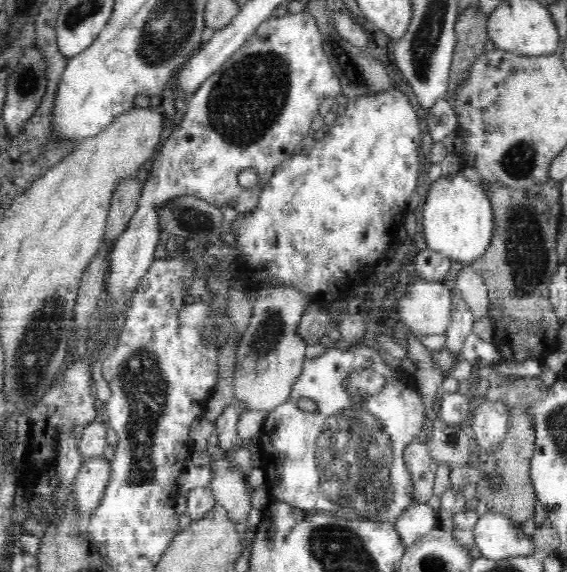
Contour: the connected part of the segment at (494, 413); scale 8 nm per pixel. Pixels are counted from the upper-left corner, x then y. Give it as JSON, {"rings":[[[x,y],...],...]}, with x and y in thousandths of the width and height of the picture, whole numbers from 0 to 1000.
{"rings":[[[855,703],[840,713],[829,757],[836,757],[847,788],[871,792],[882,787],[896,733],[896,712],[887,703]]]}

